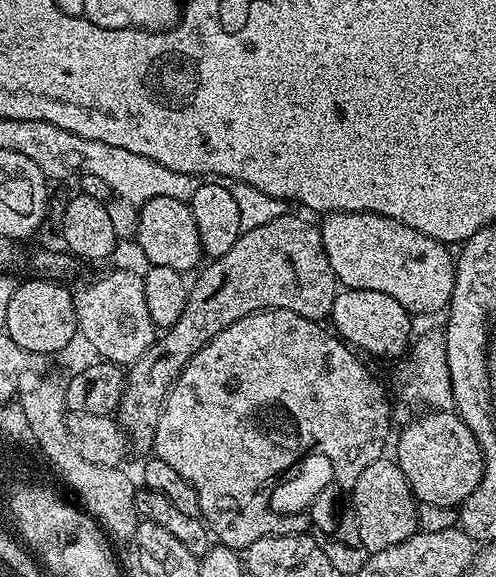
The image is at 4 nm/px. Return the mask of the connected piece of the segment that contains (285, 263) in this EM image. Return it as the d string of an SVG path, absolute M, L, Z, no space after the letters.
M286 211L278 219L270 219L270 223L262 223L262 227L243 230L234 247L226 251L226 255L211 258L207 263L208 266L205 264L195 274L196 282L191 282L182 319L178 319L178 323L174 323L167 331L161 332L155 343L135 363L127 366L118 420L128 434L133 450L151 450L155 446L158 419L162 415L164 401L172 390L172 384L176 382L188 360L198 355L198 351L202 351L202 347L206 347L206 343L210 343L210 339L214 339L218 331L226 331L230 323L238 323L238 319L251 313L261 313L263 309L285 309L311 321L323 322L334 307L338 282L330 267L326 247L322 247L320 226L316 223L311 225L304 217L295 217L292 211Z

